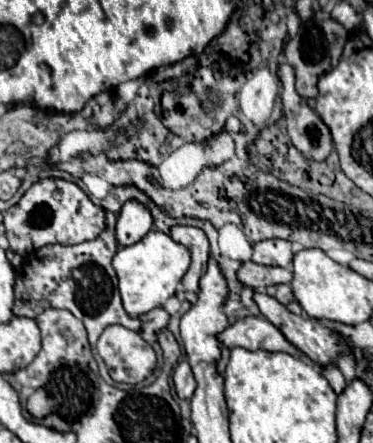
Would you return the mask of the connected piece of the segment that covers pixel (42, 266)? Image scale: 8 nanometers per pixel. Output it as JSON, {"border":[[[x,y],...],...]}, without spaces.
{"border":[[[106,213],[106,229],[92,241],[84,241],[80,245],[46,245],[34,255],[24,261],[22,265],[22,275],[24,275],[24,299],[30,301],[32,307],[58,307],[58,309],[68,309],[78,317],[86,331],[88,331],[88,341],[92,351],[96,353],[96,339],[108,325],[124,325],[134,329],[136,333],[142,335],[158,353],[160,357],[160,345],[156,341],[158,335],[158,325],[154,321],[142,321],[142,319],[130,319],[126,317],[126,311],[120,301],[118,287],[114,285],[116,273],[110,267],[112,265],[112,255],[118,251],[118,241],[116,241],[116,213]]]}

